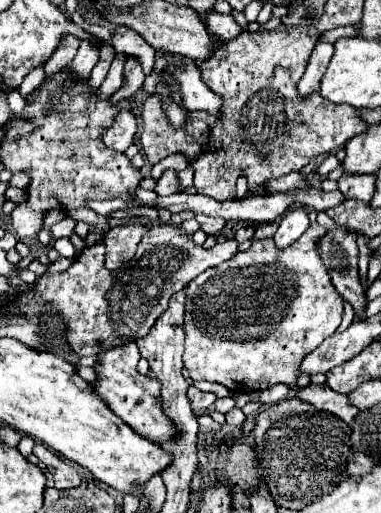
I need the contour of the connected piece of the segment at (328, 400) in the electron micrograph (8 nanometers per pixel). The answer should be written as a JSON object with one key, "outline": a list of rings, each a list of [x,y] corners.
{"outline":[[[311,383],[311,385],[303,387],[303,389],[299,389],[295,395],[299,399],[303,399],[303,401],[309,401],[311,405],[315,405],[321,411],[329,411],[329,413],[337,415],[345,423],[351,423],[359,413],[359,409],[349,403],[347,395],[341,395],[341,393],[333,391],[333,389],[329,389],[325,383],[323,385]]]}

